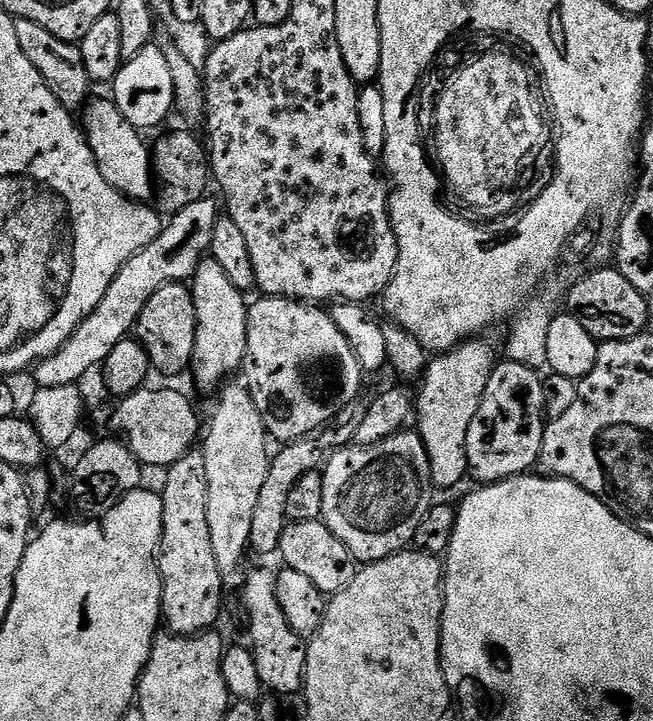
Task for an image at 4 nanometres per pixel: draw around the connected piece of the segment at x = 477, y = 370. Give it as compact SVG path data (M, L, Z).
M484 338L465 340L449 352L441 352L435 358L429 359L428 368L419 381L420 396L414 400L414 428L419 432L426 446L426 454L430 458L430 474L432 483L437 489L452 488L460 484L469 475L468 459L466 458L466 434L470 434L470 422L474 422L474 414L478 414L478 406L482 406L486 394L486 382L490 382L492 369L496 367L498 357Z

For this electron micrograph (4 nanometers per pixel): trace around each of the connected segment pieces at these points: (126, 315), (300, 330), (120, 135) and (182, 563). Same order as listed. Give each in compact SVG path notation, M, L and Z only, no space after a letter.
M208 199L195 200L190 202L190 206L186 206L181 212L171 213L169 220L172 221L169 224L167 221L161 227L158 238L154 238L154 242L150 242L150 246L146 246L146 250L134 254L134 258L130 258L130 262L126 262L120 267L114 282L110 282L110 290L106 290L99 297L98 306L82 321L78 326L78 330L74 330L74 334L70 334L70 338L55 354L47 356L47 358L35 365L34 373L36 372L37 385L40 388L79 385L81 383L80 379L87 372L96 372L103 365L111 351L124 340L120 336L120 332L131 333L135 329L142 310L146 310L146 302L150 302L150 298L154 298L154 294L158 290L162 290L162 286L191 281L193 274L198 270L198 266L212 251L214 228L222 215L218 204L218 209L216 209L215 202Z
M281 296L259 299L251 301L248 310L248 337L242 369L247 390L253 396L267 435L273 441L291 442L311 437L329 427L347 404L355 402L366 379L364 367L346 342L346 334L338 330L331 311L324 309L323 312L319 303L287 300Z
M89 99L82 109L82 131L88 137L88 145L94 154L94 162L98 162L98 170L102 170L102 178L114 186L128 200L148 202L154 196L154 173L152 171L152 152L143 140L141 129L136 128L118 110L116 101Z
M203 451L188 452L166 470L162 498L162 538L158 563L162 582L160 611L174 636L198 636L215 629L226 591L218 574L207 517L206 458Z

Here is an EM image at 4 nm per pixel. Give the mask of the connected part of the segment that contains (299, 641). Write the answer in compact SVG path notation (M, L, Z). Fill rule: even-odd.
M260 568L257 572L249 571L244 578L244 587L238 592L244 603L244 616L248 619L248 632L252 635L250 647L254 654L254 662L258 666L258 678L265 689L268 688L277 697L292 696L304 686L304 671L308 646L305 637L294 634L290 630L290 622L286 622L286 614L282 614L282 606L278 606L278 590L276 589L276 572Z

